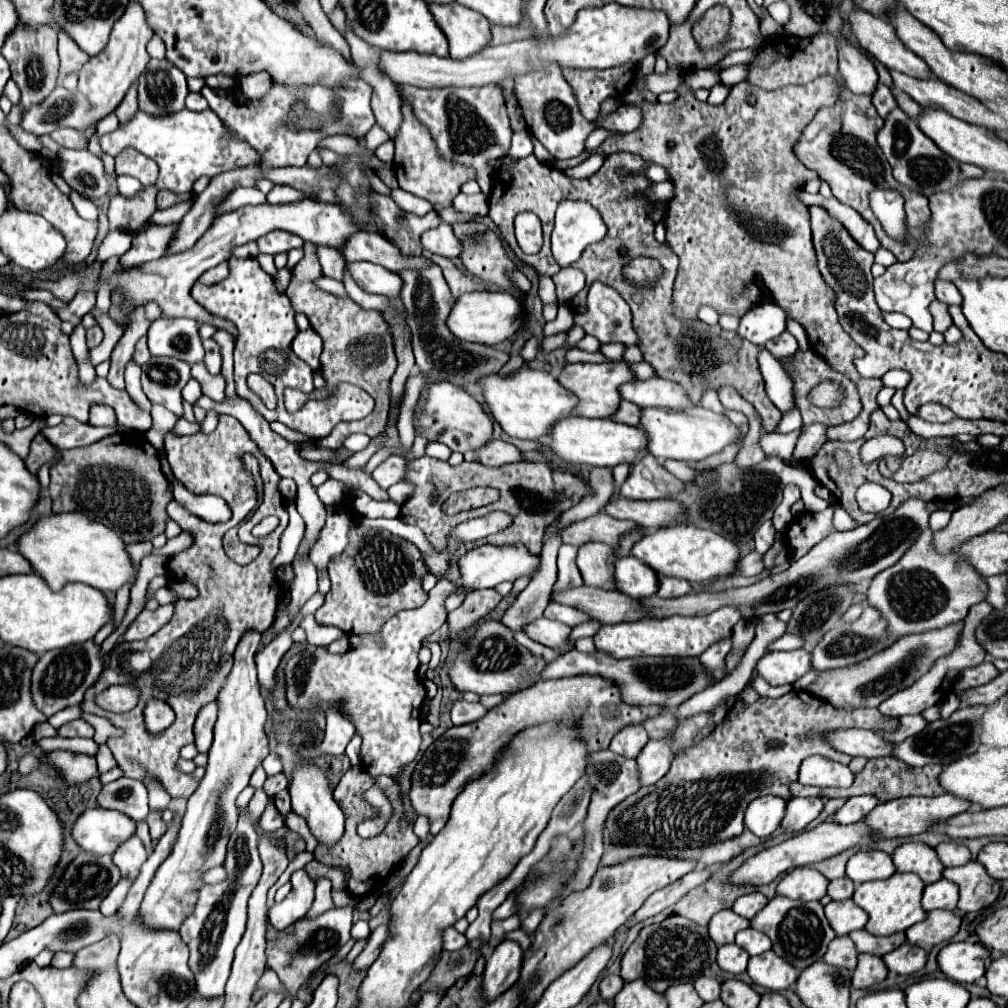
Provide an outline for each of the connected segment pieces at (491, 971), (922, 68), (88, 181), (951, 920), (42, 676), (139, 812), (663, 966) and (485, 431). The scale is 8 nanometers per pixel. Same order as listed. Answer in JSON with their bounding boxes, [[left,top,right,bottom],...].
[[483,939,521,1001],[849,9,933,79],[59,149,107,199],[905,911,961,949],[31,641,101,719],[99,777,149,821],[621,917,717,993],[415,383,493,451]]

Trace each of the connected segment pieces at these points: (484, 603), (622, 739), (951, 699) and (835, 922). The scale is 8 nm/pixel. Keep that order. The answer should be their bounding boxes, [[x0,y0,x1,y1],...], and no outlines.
[[447,589,501,639],[609,725,649,759],[941,693,959,719],[825,899,867,935]]

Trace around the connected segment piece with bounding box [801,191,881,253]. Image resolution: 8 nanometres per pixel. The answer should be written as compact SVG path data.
M805 191L801 193L801 201L803 201L803 203L817 203L817 205L825 207L829 213L833 213L833 217L837 217L837 219L845 225L845 229L851 233L851 237L853 237L857 243L863 245L863 249L875 253L875 251L881 247L879 239L875 237L873 227L871 227L855 209L851 209L849 205L843 205L843 203L837 201L835 197L825 199L825 197L821 197L821 195L809 195L809 193L805 193Z

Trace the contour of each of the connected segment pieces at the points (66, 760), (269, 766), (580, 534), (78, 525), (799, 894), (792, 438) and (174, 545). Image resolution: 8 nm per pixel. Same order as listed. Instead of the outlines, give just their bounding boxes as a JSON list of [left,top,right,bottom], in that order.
[[49,751,97,785],[263,753,281,775],[561,511,641,549],[19,513,137,593],[777,867,827,901],[761,429,801,459],[152,531,193,557]]

